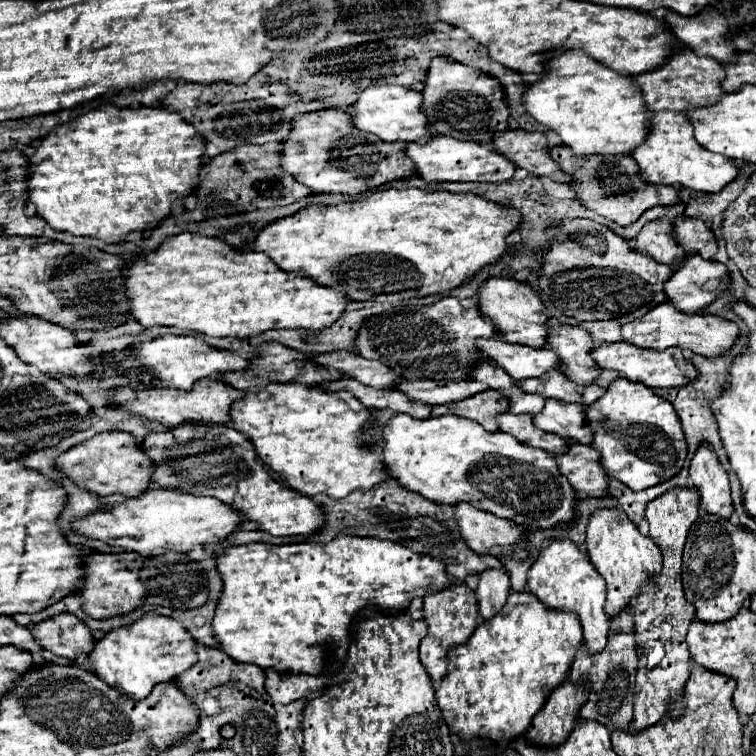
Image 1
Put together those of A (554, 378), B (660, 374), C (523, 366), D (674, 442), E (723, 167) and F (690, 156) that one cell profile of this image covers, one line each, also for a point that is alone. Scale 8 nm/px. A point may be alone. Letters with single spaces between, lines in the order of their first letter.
A
B
C
D
E F

